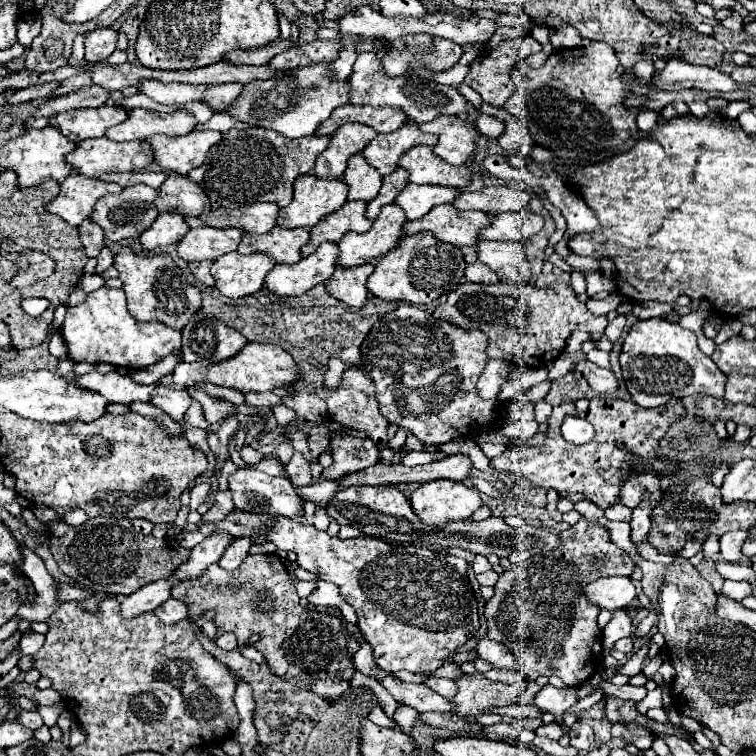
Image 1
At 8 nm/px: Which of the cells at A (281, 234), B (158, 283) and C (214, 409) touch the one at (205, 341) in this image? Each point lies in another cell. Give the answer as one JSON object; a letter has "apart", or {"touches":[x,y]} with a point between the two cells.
{"A":"apart","B":{"touches":[190,319]},"C":"apart"}

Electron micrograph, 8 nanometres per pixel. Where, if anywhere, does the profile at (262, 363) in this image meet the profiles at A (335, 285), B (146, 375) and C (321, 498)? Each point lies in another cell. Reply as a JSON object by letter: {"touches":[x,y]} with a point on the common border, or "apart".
{"A":"apart","B":{"touches":[175,366]},"C":"apart"}

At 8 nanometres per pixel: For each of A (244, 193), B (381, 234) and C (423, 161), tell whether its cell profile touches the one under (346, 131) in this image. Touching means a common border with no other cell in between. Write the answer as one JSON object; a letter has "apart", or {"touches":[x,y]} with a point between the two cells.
{"A":{"touches":[320,153]},"B":"apart","C":"apart"}

